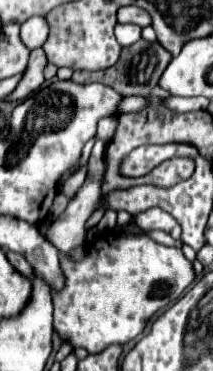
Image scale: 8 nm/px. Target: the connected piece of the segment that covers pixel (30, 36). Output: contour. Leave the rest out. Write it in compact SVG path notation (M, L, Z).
M33 16L25 24L21 24L21 42L29 50L43 46L43 42L47 40L47 34L49 34L49 26L47 26L45 18L41 18L41 16Z

